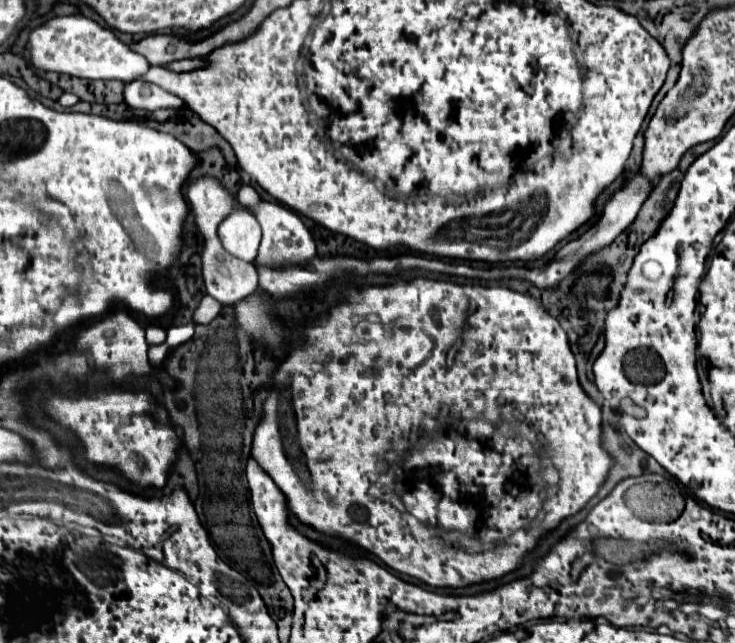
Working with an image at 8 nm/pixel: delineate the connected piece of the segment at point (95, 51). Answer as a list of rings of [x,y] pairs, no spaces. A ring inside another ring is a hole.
[[[76,14],[76,16],[60,16],[44,26],[30,32],[30,64],[40,70],[64,72],[70,76],[82,78],[108,78],[118,76],[118,80],[138,80],[150,68],[148,60],[136,54],[130,46],[120,42],[112,30],[102,28],[94,20]]]

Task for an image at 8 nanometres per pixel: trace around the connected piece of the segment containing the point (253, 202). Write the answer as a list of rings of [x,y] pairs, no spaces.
[[[242,186],[242,188],[238,190],[236,198],[238,198],[238,202],[240,202],[244,208],[254,208],[254,206],[258,206],[258,204],[262,202],[260,194],[258,194],[252,186]]]

